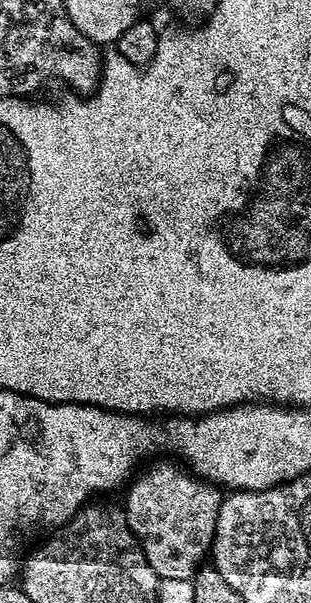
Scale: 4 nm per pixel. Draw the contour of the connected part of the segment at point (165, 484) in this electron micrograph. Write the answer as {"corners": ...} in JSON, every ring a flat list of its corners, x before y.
{"corners":[[175,464,144,467,126,489,125,511,129,530,133,530,149,566,153,566,159,579,191,580,208,559,215,542,217,514,223,505,224,493,210,480,201,480,186,467]]}

